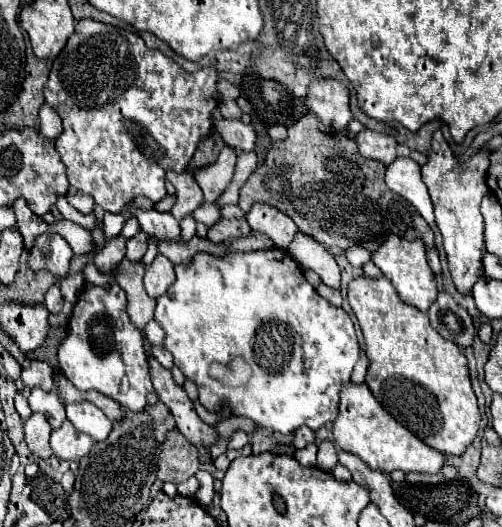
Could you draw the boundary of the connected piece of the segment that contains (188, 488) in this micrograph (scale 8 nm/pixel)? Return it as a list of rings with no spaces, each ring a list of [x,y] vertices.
[[[190,477],[190,479],[186,479],[184,483],[178,485],[178,493],[180,493],[182,497],[194,497],[196,491],[198,491],[198,481],[196,481],[196,477]]]

